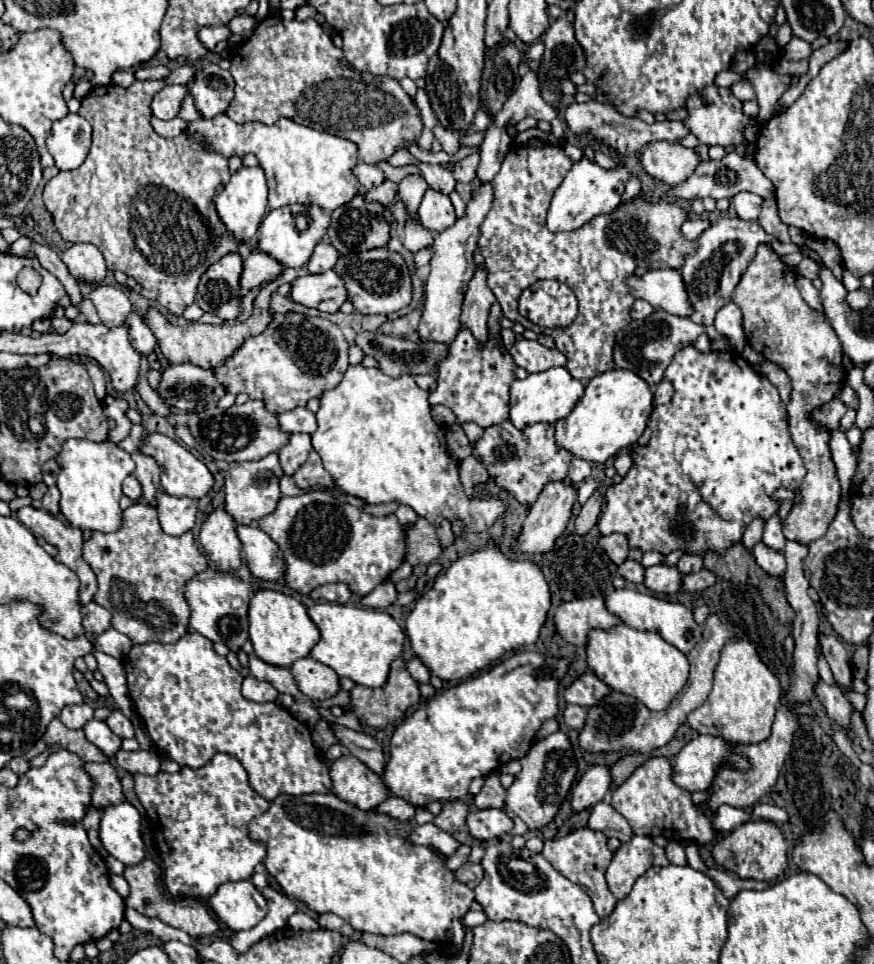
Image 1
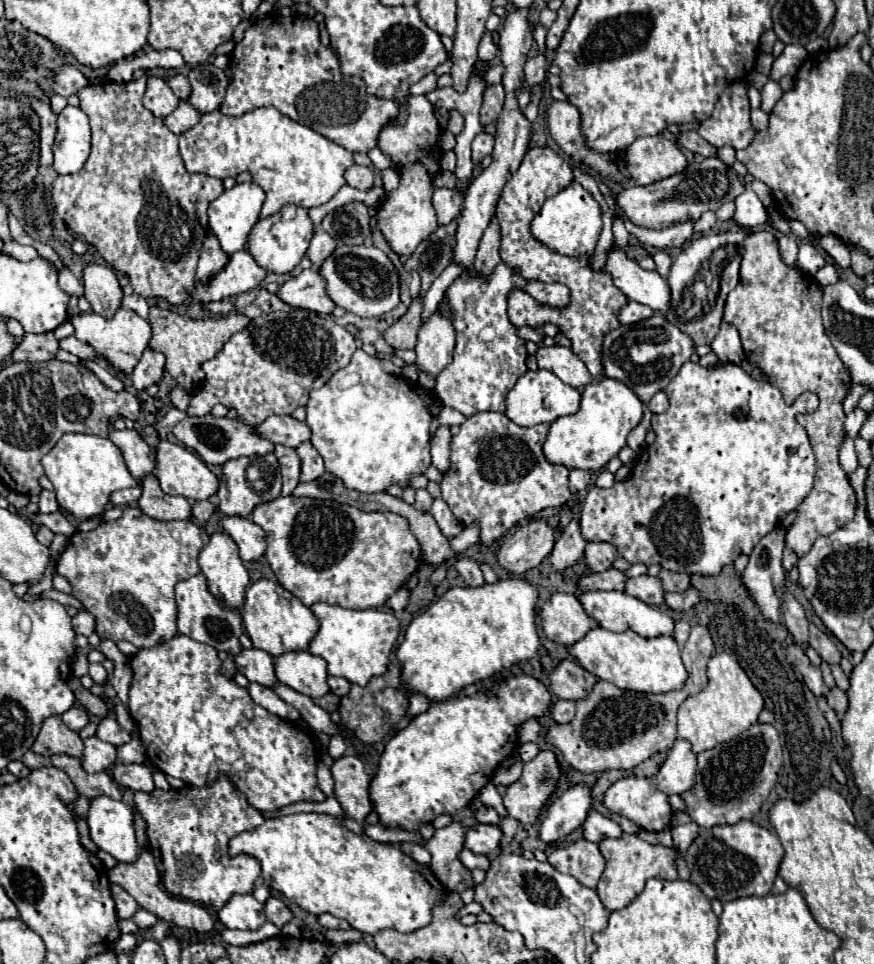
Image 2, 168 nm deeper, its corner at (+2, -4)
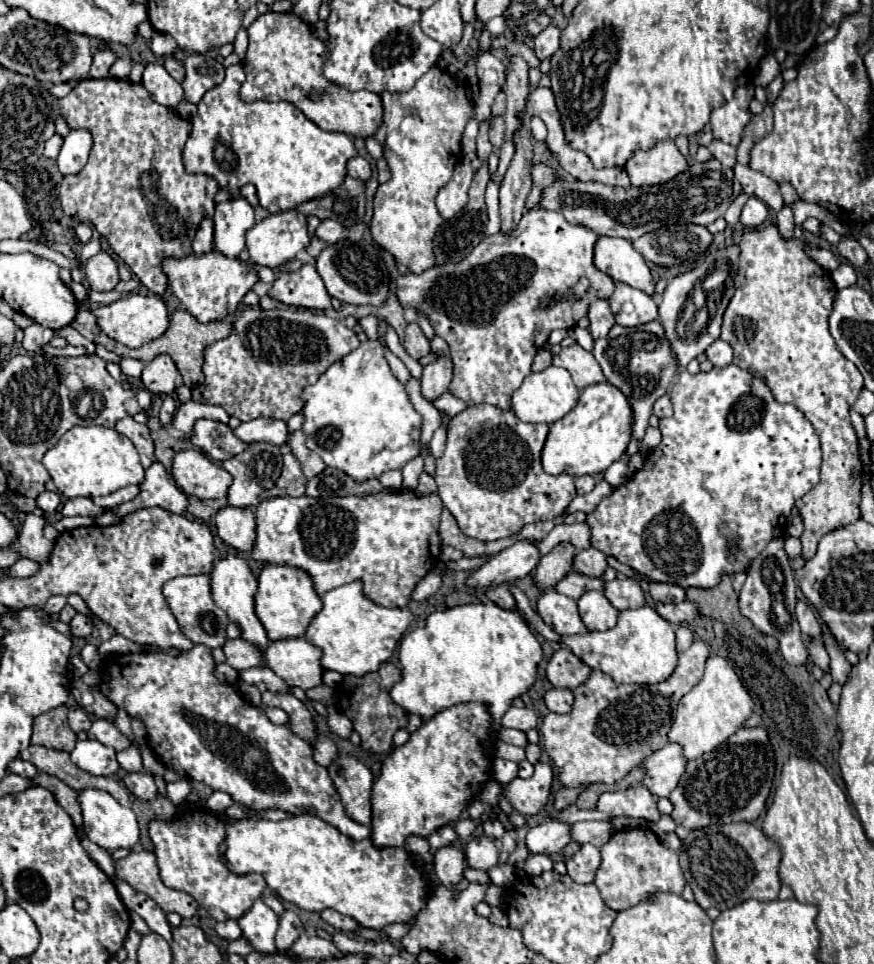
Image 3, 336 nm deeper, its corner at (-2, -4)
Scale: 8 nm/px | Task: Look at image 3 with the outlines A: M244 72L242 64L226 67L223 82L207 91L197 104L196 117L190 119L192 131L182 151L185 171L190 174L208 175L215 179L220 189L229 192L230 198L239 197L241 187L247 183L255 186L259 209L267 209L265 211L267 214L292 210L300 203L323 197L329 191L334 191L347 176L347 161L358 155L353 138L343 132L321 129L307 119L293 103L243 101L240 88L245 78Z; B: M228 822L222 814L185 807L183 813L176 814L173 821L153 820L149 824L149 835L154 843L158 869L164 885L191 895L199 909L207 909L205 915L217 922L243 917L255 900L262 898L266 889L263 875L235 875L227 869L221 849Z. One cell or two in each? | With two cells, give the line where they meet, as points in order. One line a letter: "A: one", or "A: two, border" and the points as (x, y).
A: one
B: one

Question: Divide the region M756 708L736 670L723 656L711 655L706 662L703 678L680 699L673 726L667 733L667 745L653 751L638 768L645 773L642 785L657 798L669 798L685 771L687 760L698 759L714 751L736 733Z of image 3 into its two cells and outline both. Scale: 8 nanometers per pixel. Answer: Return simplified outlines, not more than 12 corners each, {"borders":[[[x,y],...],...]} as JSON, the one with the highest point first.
{"borders":[[[707,659],[667,740],[686,760],[724,743],[755,712],[734,666]],[[673,742],[653,751],[638,768],[642,785],[669,798],[687,760]]]}

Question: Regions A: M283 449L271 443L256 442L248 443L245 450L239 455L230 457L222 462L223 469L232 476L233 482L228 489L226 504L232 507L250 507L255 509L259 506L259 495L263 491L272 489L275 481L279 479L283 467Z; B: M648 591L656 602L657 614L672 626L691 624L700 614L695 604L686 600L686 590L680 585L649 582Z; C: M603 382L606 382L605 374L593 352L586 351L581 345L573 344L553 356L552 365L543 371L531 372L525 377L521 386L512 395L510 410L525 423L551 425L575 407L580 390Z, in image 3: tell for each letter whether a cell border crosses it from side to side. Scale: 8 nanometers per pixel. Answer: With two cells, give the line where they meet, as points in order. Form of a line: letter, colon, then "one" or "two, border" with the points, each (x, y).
A: one
B: two, border (686, 600), (676, 603), (656, 602)
C: two, border (552, 364), (562, 366), (570, 374), (572, 382), (579, 390)

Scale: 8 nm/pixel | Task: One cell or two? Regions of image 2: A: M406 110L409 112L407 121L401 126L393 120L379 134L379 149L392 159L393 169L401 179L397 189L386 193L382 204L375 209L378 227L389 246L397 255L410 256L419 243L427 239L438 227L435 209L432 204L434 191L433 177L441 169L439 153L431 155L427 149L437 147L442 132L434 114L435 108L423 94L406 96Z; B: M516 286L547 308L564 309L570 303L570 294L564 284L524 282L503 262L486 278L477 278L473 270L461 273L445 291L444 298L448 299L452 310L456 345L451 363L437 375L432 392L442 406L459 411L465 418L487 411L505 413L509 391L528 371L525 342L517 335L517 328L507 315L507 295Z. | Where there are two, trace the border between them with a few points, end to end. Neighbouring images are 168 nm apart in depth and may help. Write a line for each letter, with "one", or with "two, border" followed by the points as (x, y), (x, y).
A: one
B: one

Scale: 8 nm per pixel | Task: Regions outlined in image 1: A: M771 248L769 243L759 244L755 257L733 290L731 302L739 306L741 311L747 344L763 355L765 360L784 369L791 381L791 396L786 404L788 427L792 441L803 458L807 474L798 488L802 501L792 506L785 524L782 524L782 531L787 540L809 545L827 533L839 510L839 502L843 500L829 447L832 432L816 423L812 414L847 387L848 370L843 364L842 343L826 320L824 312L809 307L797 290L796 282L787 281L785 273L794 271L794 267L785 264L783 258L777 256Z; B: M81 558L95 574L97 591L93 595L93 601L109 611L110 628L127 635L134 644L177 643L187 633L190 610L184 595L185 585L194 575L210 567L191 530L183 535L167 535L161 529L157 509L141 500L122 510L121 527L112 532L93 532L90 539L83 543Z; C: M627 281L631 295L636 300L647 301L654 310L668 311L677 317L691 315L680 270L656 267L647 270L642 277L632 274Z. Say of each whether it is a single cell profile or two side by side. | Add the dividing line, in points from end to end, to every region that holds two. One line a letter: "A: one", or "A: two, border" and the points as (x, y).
A: one
B: one
C: one

